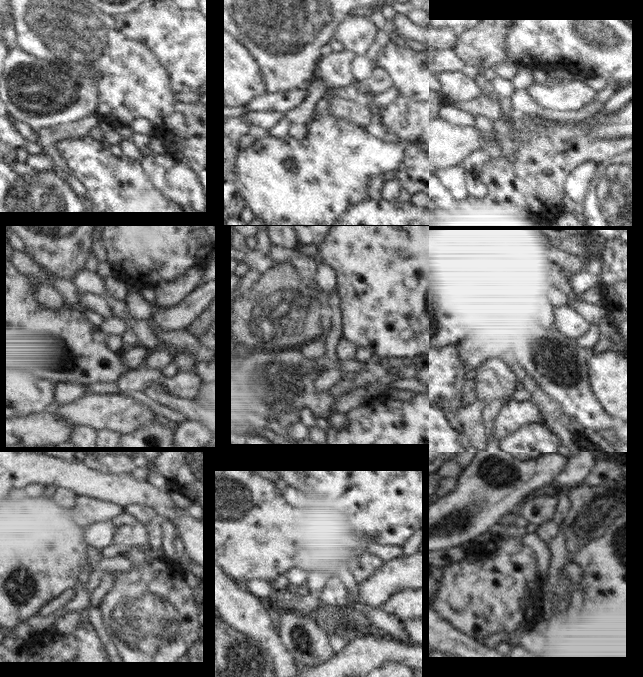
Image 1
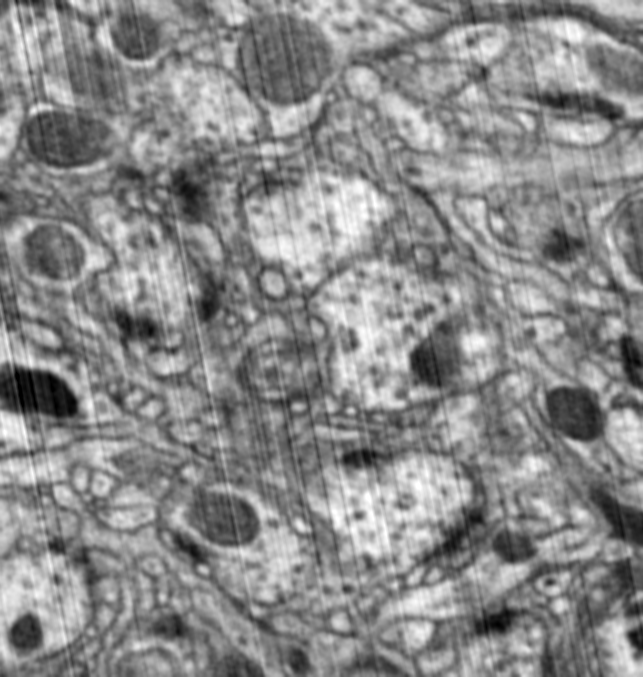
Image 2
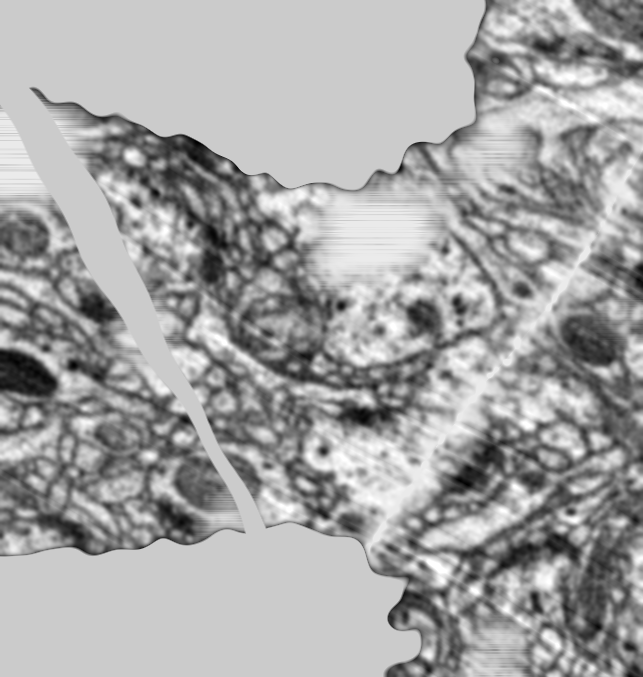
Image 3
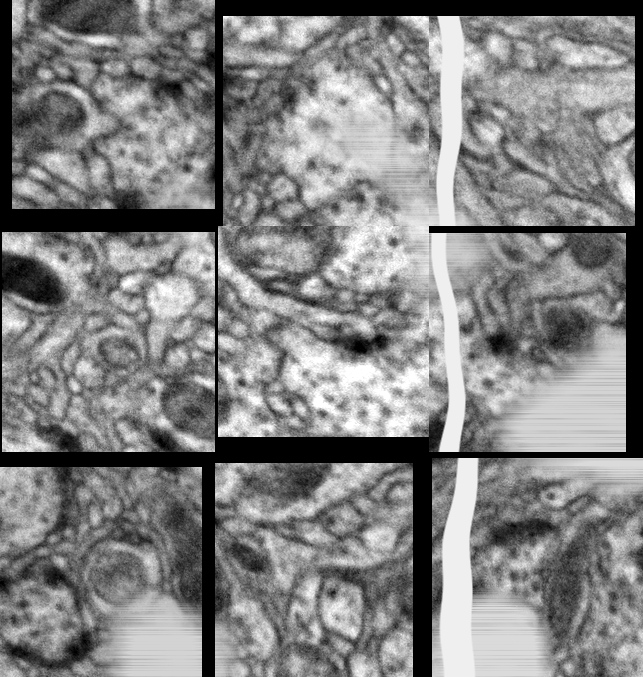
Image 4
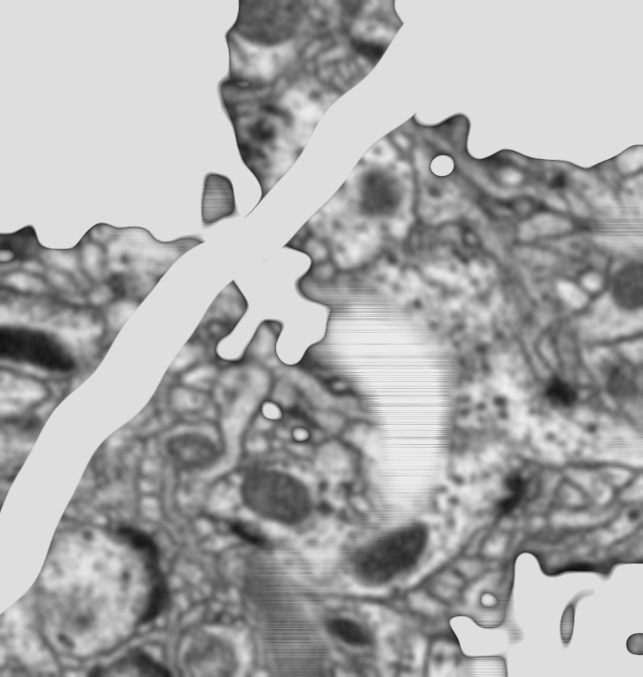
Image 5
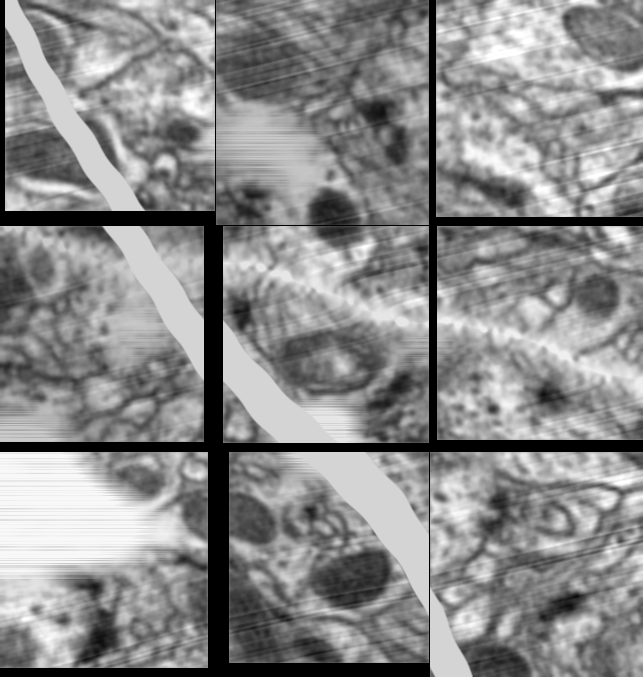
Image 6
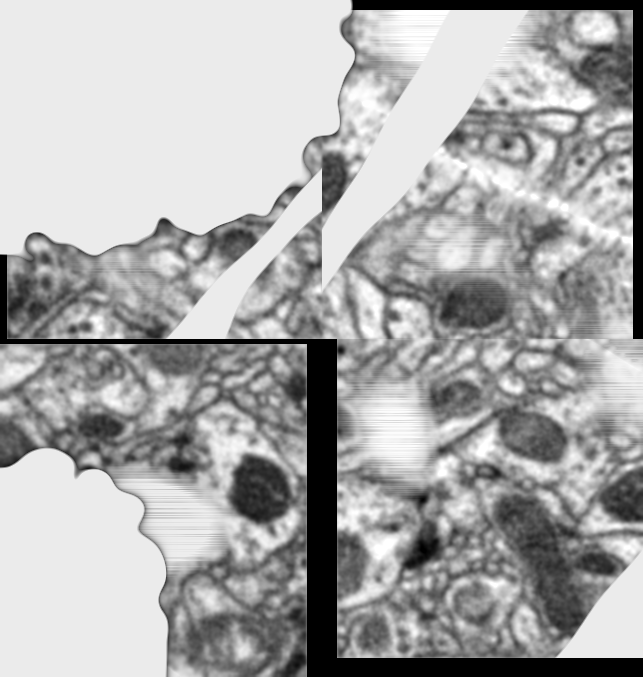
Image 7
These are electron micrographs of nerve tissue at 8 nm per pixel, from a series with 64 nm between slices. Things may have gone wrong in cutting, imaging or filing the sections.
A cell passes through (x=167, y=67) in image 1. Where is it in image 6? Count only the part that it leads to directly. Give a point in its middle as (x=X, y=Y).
(x=144, y=93)

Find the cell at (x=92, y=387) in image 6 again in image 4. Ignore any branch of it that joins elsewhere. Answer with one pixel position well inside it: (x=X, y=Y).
(x=121, y=257)

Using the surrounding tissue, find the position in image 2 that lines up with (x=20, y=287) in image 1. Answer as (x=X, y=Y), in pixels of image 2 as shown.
(x=21, y=327)

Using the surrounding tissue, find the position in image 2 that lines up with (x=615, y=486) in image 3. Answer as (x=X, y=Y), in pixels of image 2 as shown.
(x=592, y=559)

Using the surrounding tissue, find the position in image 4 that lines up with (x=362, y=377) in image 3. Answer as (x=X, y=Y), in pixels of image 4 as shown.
(x=362, y=303)

